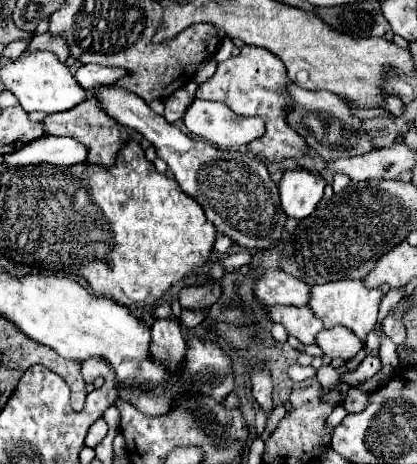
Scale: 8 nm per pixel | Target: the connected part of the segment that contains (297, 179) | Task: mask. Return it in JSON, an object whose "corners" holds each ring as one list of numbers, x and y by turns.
{"corners":[[286,171,278,185,284,213,292,219,304,219,314,213,324,195,324,185,324,179,312,171]]}

